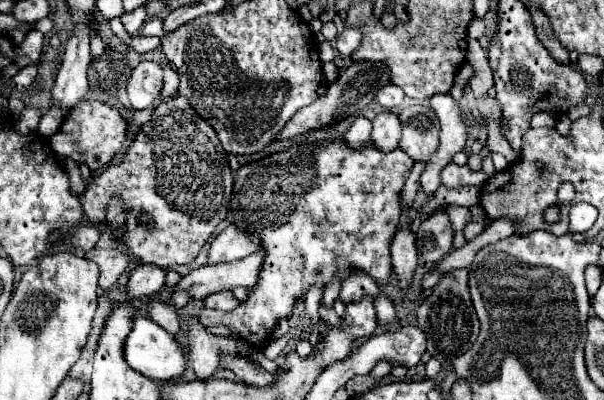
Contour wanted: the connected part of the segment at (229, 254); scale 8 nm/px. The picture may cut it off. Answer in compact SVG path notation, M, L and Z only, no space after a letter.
M228 224L222 234L218 234L208 250L208 264L240 260L260 248L258 234L246 234L236 224Z

